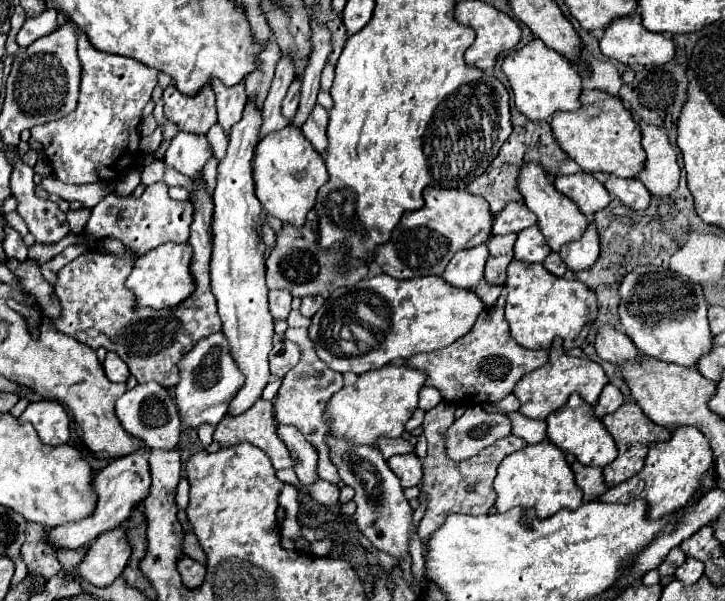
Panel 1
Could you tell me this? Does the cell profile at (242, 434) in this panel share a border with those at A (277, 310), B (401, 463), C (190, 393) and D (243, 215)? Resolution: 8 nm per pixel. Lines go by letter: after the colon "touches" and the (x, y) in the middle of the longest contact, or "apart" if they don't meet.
A: apart
B: apart
C: touches (220, 419)
D: touches (245, 410)

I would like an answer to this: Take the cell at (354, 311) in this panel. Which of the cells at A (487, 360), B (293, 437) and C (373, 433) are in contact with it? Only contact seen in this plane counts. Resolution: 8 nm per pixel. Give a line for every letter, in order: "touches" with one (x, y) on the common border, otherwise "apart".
A: touches (450, 343)
B: apart
C: touches (374, 369)

